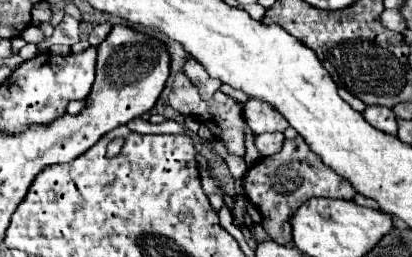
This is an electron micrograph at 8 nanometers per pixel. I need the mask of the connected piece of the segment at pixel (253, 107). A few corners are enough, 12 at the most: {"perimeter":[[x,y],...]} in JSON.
{"perimeter":[[255,98],[245,104],[253,134],[283,132],[287,120]]}

